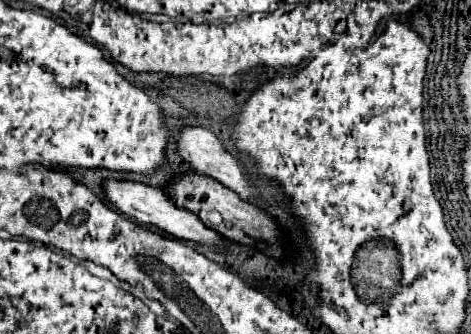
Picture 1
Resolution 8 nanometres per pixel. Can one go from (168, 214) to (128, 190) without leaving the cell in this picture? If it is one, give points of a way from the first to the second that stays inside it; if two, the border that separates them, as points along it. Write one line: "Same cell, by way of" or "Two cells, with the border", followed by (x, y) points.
Same cell, by way of (147, 208)

